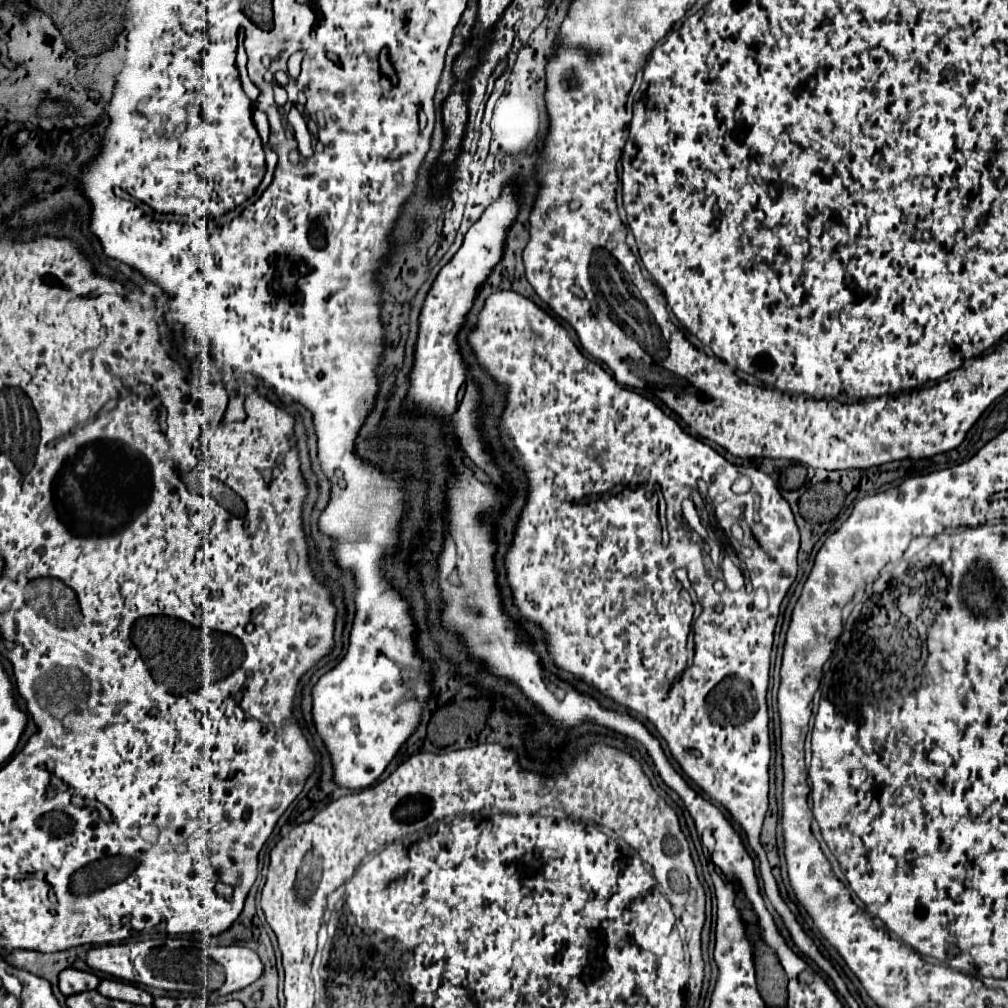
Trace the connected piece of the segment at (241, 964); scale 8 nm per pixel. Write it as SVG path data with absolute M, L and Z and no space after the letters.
M213 946L209 956L223 966L225 982L219 986L219 994L231 994L257 980L263 972L261 960L247 946Z

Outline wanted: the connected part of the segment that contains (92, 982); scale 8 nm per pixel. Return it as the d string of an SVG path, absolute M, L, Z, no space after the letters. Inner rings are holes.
M65 968L59 974L59 990L65 996L85 992L85 990L95 990L99 984L99 978L93 972L83 972L75 968Z

